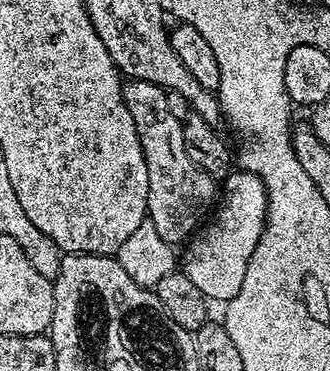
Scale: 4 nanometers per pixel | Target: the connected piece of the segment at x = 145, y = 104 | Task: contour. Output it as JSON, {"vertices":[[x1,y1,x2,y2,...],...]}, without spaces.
{"vertices":[[130,79,122,83,121,89,127,111,131,113,139,134,139,146,143,146,143,158,147,162,147,219,155,226,163,242,174,246,184,245,214,207,215,182,206,172,199,170,187,155,187,149,183,147,185,126,182,120,171,114,170,93,151,82]]}

